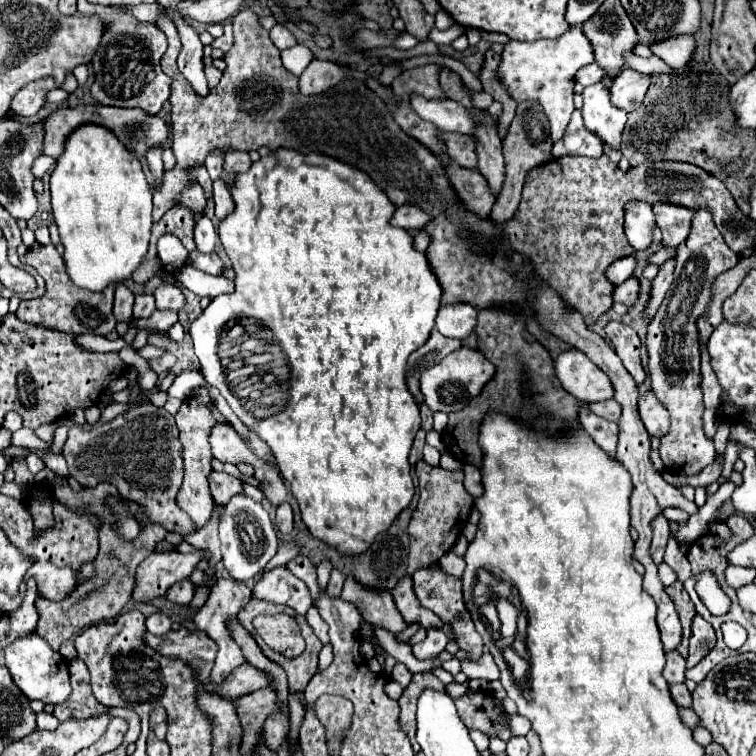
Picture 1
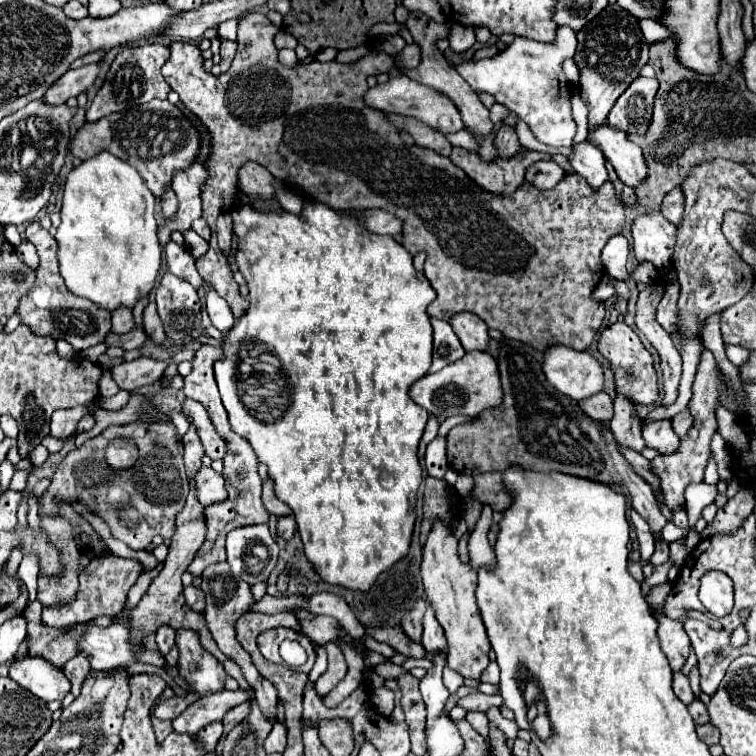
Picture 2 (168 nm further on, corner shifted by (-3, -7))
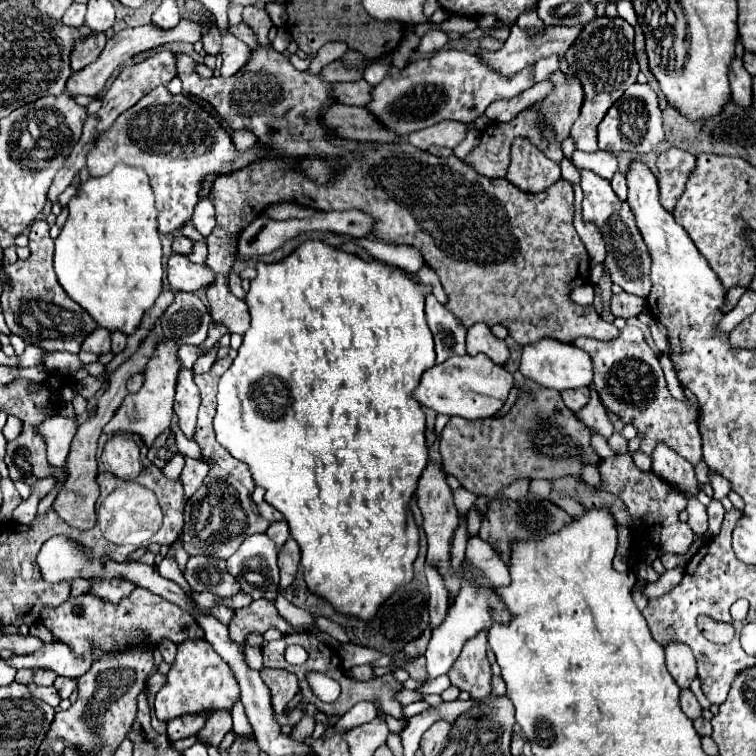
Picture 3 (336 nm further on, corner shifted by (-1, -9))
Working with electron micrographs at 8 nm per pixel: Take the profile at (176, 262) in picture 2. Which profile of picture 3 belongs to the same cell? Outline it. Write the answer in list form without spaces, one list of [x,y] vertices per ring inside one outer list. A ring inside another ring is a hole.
[[[178,253],[170,255],[166,273],[172,291],[194,293],[212,281],[212,271],[208,271],[208,267],[194,265],[188,261],[186,255],[178,255]]]

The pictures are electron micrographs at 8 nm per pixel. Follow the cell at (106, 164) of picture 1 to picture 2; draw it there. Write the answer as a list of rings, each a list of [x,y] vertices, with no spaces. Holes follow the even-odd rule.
[[[108,151],[80,163],[74,171],[70,171],[64,187],[62,199],[62,223],[56,231],[58,241],[58,263],[60,275],[68,287],[78,297],[90,299],[100,309],[114,311],[118,307],[132,309],[140,297],[148,297],[154,287],[160,269],[160,243],[156,235],[156,219],[154,219],[156,199],[146,187],[146,181],[140,173],[122,159],[116,159]]]

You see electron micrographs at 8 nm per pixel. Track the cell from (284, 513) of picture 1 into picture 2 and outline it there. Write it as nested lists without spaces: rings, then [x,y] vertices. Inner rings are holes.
[[[288,515],[288,517],[278,517],[276,533],[278,533],[282,539],[292,539],[292,537],[294,537],[294,531],[296,531],[296,521],[294,521],[292,515]]]

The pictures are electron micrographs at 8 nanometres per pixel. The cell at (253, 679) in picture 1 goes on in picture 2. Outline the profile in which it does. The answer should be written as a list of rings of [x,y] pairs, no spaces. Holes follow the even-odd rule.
[[[238,689],[238,691],[218,691],[212,695],[206,695],[198,699],[194,705],[190,705],[182,715],[178,715],[172,725],[176,733],[188,733],[196,735],[200,729],[214,721],[222,721],[222,717],[234,707],[244,703],[250,697],[250,693]]]

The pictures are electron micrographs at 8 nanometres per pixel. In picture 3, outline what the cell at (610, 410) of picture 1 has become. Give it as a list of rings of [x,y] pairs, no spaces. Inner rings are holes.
[[[582,387],[580,391],[564,391],[562,393],[562,399],[564,399],[566,407],[570,407],[572,411],[580,411],[590,401],[590,389],[588,387]]]

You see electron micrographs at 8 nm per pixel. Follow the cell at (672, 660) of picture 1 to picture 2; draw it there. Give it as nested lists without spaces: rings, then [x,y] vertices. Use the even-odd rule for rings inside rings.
[[[674,673],[672,687],[674,687],[676,697],[682,699],[686,705],[690,705],[690,701],[694,701],[694,693],[690,689],[690,681],[688,681],[688,677],[684,673]]]

